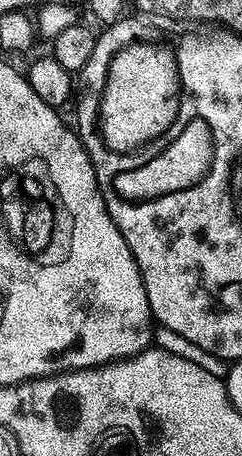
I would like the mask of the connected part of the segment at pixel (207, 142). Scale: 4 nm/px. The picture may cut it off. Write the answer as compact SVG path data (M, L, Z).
M202 120L187 121L181 128L183 129L179 133L173 134L170 149L167 149L165 154L161 154L158 160L142 166L142 169L126 171L118 177L116 188L121 194L125 194L127 201L135 203L151 201L163 193L184 191L206 176L214 153L214 140L211 137L210 128L206 121Z

